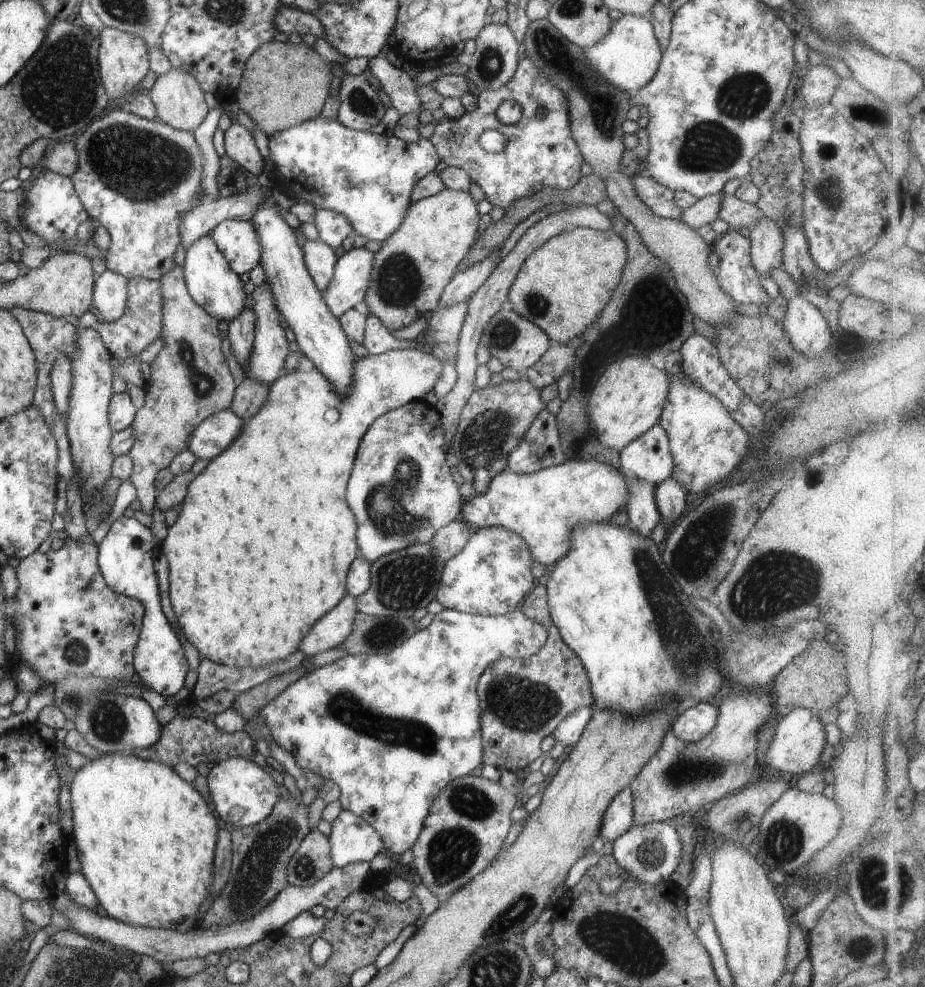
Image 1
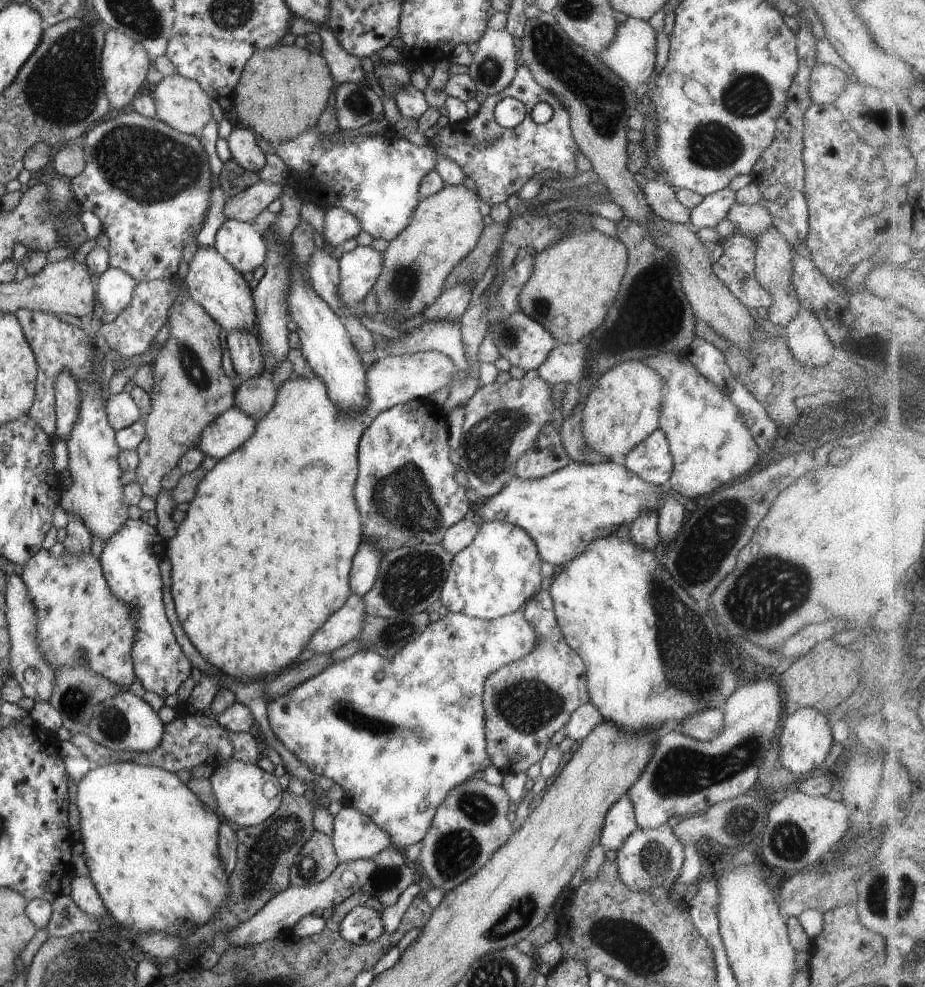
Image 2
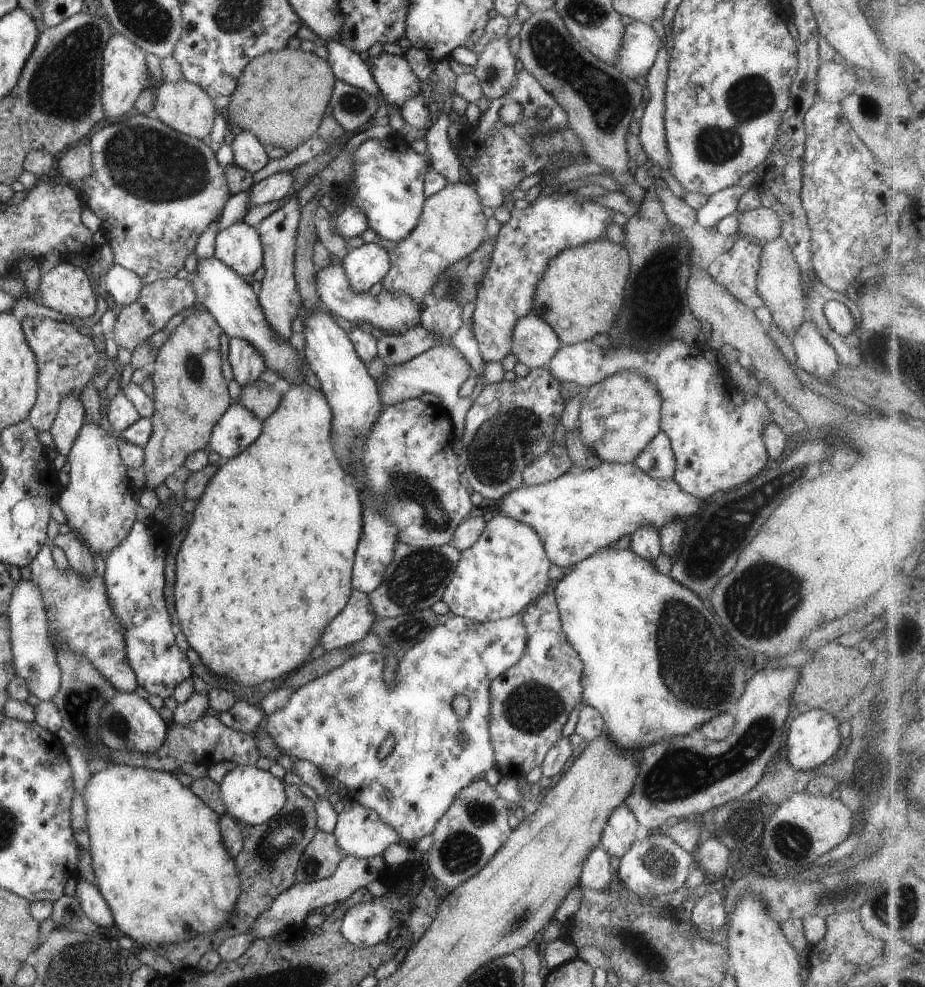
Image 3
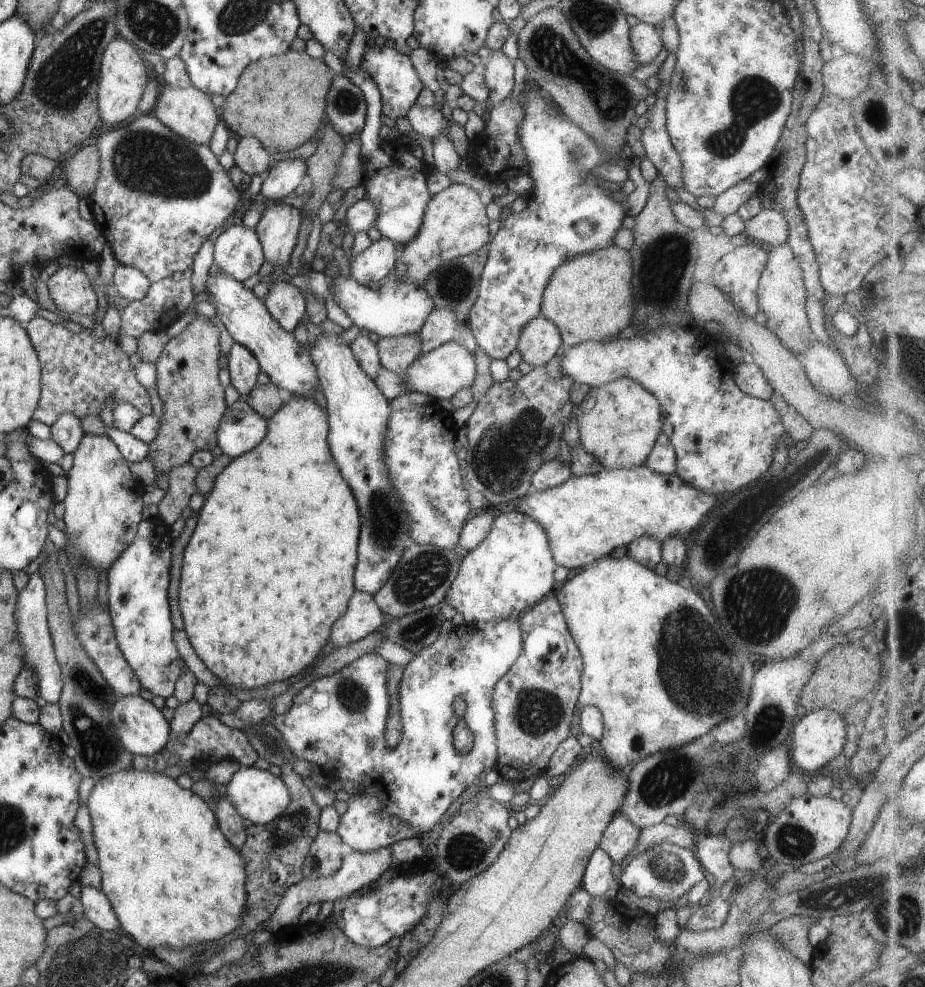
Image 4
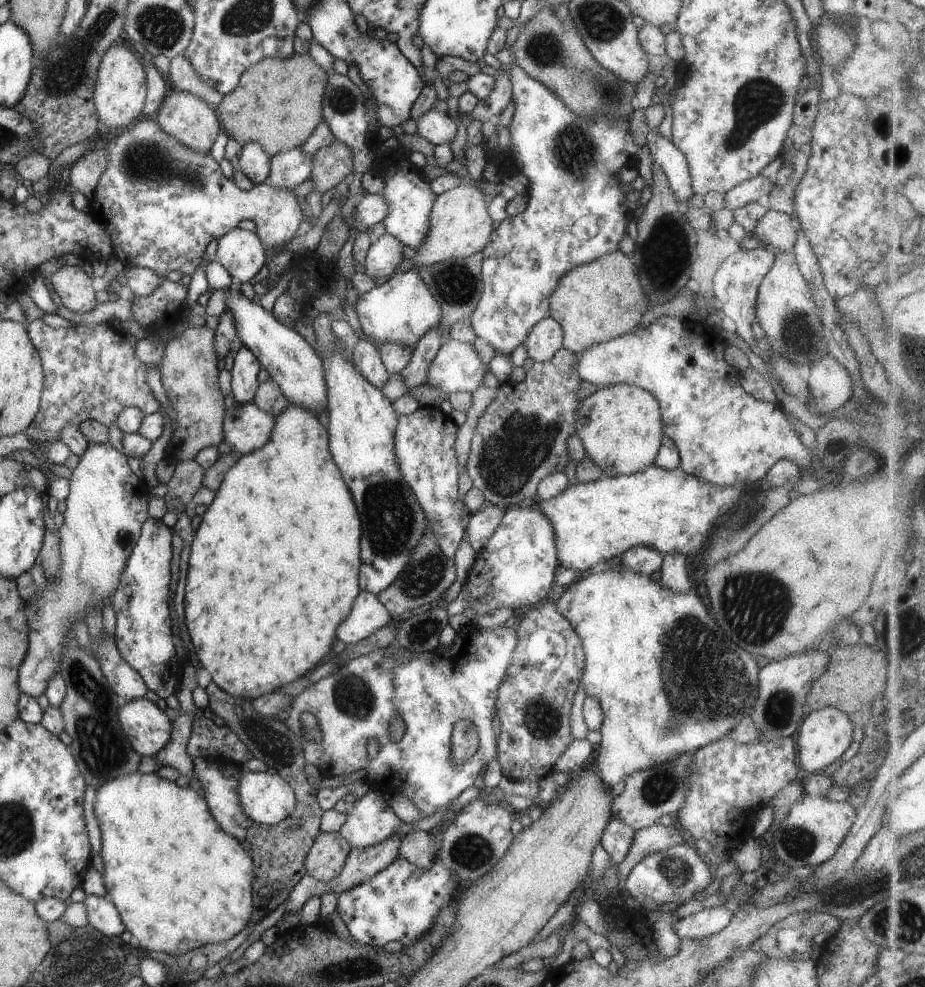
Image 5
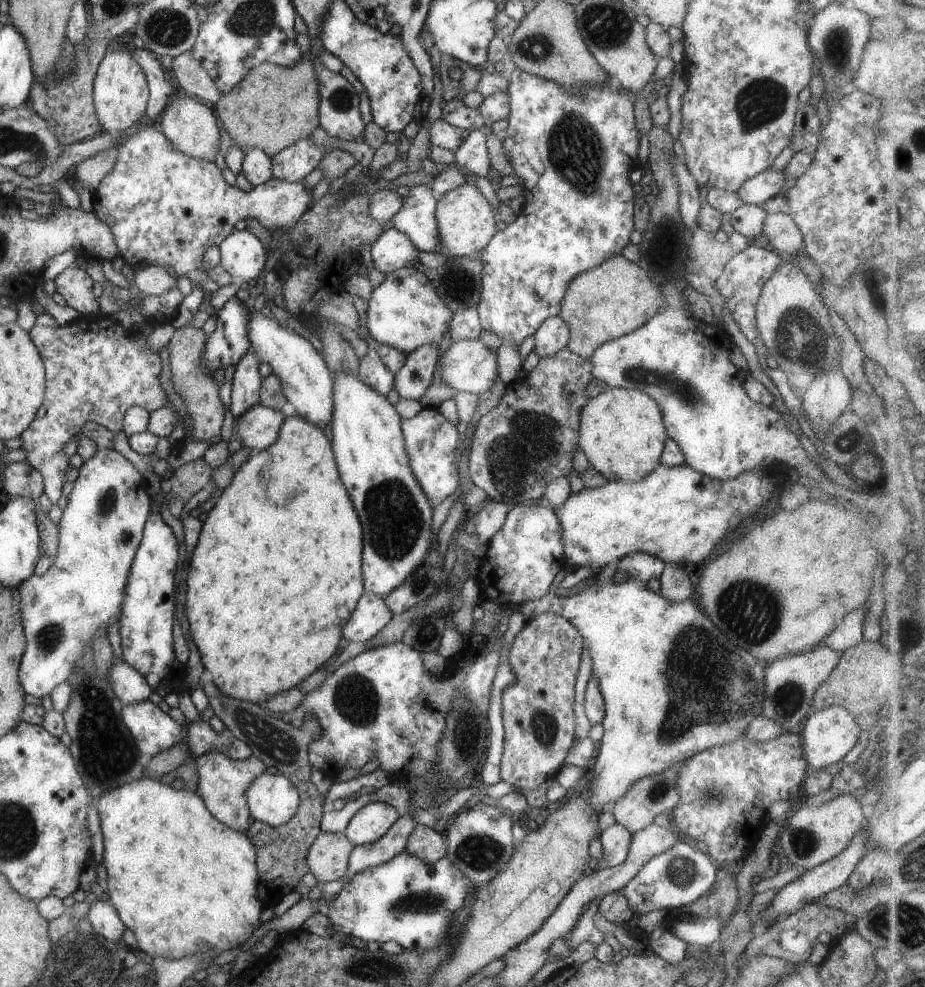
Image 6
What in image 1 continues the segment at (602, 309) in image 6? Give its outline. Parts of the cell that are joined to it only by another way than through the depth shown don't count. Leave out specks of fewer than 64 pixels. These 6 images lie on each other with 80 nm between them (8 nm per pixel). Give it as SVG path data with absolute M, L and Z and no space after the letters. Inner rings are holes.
M575 227L552 236L523 261L506 299L519 316L535 323L549 339L565 344L599 316L625 261L626 244L613 230Z

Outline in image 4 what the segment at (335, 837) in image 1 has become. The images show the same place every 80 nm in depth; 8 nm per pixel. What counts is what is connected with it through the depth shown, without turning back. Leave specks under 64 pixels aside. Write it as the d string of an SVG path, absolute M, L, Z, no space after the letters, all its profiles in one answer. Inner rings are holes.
M357 793L354 796L344 797L347 808L340 816L336 833L353 851L372 851L401 839L418 836L418 832L413 827L408 827L407 823L392 817L374 796Z

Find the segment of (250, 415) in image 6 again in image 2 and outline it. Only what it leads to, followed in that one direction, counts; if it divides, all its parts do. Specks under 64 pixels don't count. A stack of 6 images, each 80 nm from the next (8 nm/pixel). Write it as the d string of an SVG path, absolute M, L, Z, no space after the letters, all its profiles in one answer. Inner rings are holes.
M235 405L215 417L200 434L196 446L204 456L219 460L243 444L254 431L256 420Z

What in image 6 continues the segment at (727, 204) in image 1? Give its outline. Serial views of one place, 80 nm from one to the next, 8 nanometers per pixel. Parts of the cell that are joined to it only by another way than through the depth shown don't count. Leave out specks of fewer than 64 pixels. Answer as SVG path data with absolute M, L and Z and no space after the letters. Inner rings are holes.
M780 212L769 214L763 220L763 228L760 235L764 235L768 242L768 247L777 254L793 254L802 246L801 232L788 215Z

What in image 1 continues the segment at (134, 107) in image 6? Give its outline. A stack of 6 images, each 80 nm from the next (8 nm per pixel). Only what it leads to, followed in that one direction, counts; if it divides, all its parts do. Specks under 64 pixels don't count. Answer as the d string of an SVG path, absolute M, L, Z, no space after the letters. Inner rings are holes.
M103 26L98 33L98 71L104 89L112 104L118 103L120 96L139 84L148 70L148 51L144 40L125 31Z

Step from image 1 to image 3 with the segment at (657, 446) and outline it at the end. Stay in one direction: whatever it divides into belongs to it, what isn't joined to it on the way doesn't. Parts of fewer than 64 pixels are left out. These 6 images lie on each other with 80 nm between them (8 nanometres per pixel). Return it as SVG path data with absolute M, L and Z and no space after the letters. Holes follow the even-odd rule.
M661 431L655 434L631 464L652 479L672 478L675 459L667 435Z

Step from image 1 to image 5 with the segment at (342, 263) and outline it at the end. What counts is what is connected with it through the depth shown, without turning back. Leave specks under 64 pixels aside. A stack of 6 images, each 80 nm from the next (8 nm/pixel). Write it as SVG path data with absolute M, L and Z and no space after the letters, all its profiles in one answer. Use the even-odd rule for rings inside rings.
M389 233L373 238L362 264L365 275L372 278L390 276L403 259L404 244Z

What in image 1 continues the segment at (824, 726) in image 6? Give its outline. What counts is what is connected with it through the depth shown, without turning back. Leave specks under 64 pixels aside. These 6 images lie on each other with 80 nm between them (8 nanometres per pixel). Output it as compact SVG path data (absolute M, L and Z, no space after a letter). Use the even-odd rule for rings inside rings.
M797 707L778 720L772 740L765 752L765 762L781 775L809 773L820 768L820 754L826 743L824 724L817 714L805 707Z

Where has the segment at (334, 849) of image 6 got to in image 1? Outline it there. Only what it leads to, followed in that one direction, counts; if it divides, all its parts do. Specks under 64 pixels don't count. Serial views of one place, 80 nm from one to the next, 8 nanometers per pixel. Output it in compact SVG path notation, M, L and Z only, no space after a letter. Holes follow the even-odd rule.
M315 828L303 837L286 866L289 885L308 887L332 869L328 836Z

